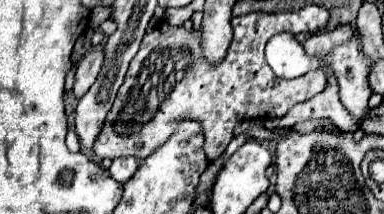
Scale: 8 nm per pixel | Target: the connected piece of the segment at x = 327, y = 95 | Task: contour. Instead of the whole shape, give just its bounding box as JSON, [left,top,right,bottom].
[265,64,359,132]

